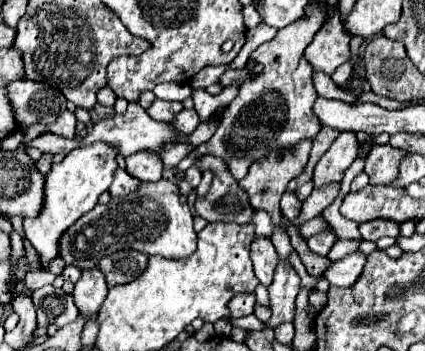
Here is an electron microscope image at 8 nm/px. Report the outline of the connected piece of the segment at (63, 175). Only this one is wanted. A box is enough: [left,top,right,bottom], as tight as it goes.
[23,142,117,270]

